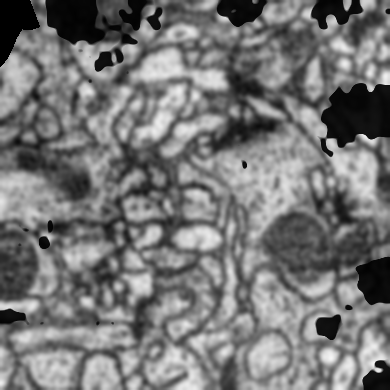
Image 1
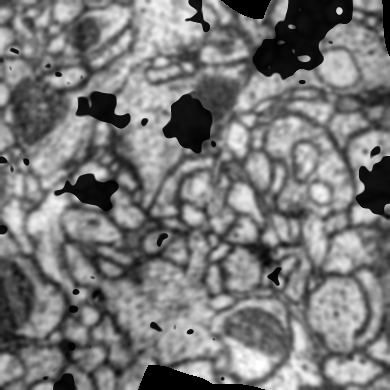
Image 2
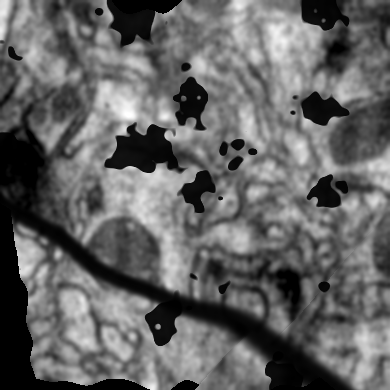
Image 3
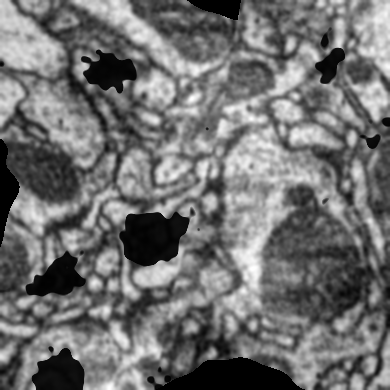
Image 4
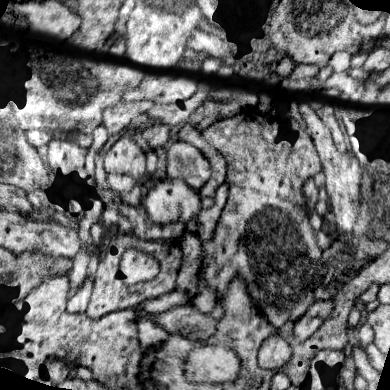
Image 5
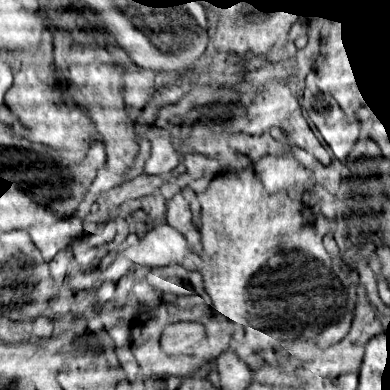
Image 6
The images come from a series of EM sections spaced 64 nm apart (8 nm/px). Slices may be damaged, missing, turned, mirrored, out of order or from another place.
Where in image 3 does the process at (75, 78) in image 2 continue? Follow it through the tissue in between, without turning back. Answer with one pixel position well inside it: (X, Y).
(113, 99)

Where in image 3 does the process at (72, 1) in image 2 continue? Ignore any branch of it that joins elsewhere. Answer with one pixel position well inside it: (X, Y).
(8, 118)

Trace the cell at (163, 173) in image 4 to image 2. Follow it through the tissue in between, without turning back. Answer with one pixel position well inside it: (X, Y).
(82, 224)

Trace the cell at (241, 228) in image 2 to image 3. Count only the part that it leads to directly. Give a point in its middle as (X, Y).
(273, 232)

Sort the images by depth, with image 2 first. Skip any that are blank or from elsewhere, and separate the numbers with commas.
2, 1, 5, 3, 6, 4

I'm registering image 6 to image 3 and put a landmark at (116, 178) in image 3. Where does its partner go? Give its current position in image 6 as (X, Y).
(284, 197)

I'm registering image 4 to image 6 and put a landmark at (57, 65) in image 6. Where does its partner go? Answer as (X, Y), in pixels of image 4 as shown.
(74, 79)

